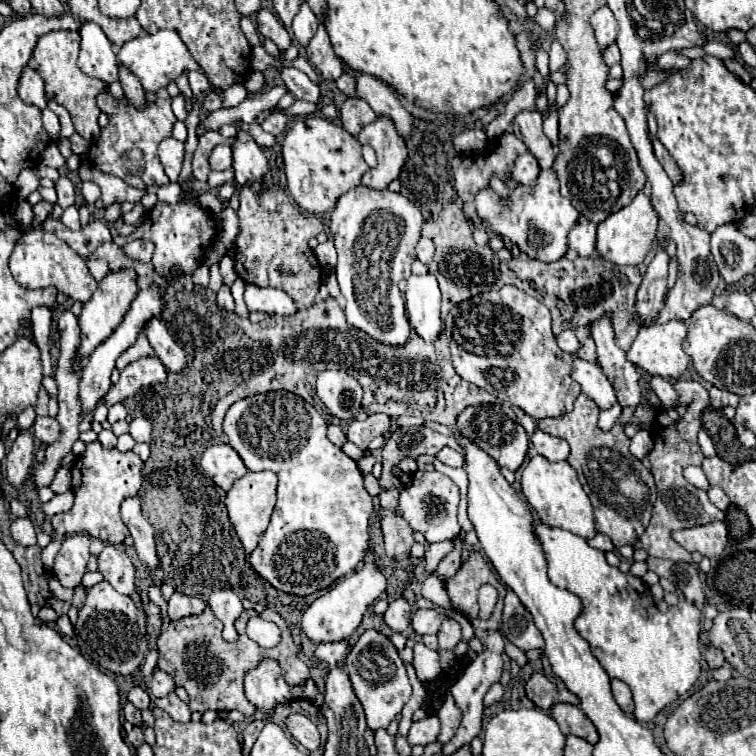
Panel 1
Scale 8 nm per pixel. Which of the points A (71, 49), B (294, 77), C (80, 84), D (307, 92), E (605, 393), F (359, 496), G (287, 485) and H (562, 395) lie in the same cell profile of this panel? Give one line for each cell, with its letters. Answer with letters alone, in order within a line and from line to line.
A C
B D
E
F G
H

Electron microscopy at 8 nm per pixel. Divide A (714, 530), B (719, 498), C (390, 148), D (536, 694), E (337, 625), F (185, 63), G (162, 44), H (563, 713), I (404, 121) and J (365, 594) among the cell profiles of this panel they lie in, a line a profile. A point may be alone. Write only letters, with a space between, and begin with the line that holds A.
A
B
C
D
E J
F G
H
I

